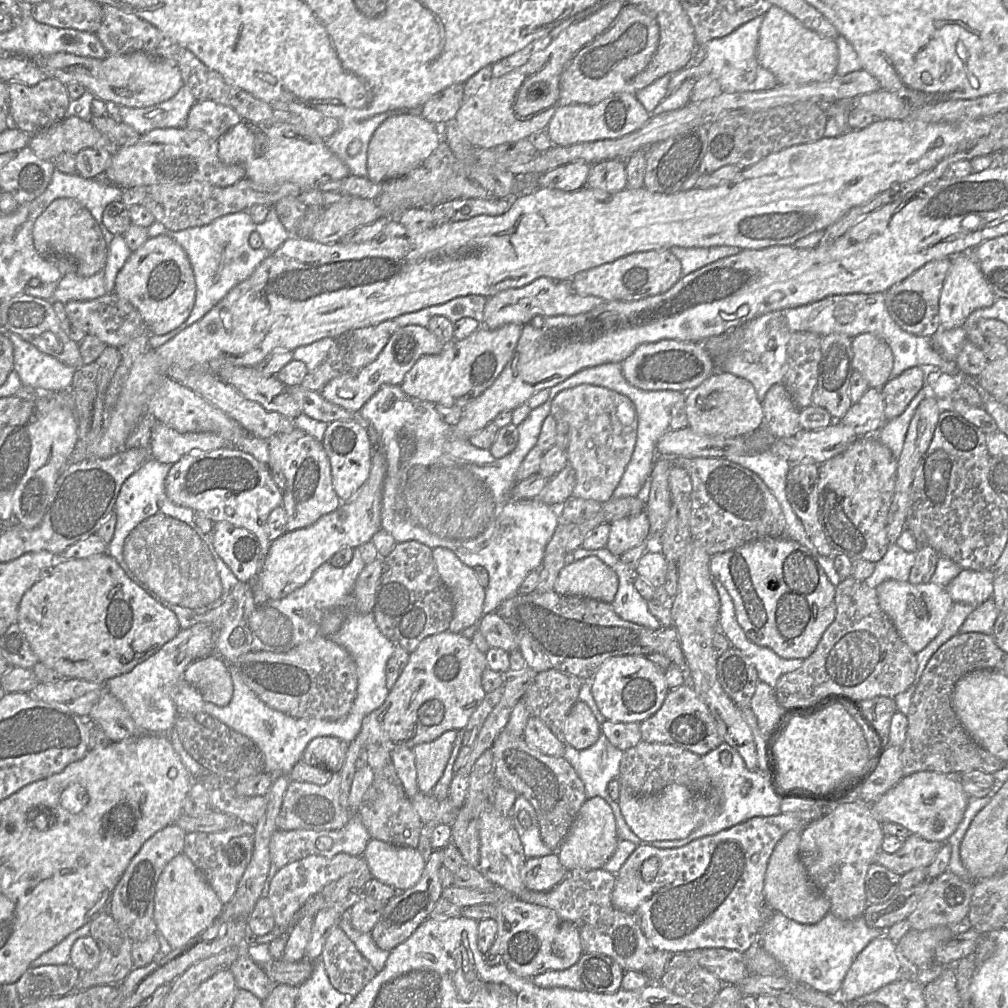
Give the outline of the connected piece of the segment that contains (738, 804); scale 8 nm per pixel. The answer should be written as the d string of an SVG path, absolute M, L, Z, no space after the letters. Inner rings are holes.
M723 742L717 748L701 756L701 758L709 775L711 788L720 795L720 813L699 825L686 838L654 840L650 841L650 846L657 848L678 848L695 839L716 834L753 817L776 816L782 813L781 804L784 799L778 794L771 778L764 772L749 770L741 755L729 744ZM746 781L751 783L751 787L745 795L742 795L742 786Z

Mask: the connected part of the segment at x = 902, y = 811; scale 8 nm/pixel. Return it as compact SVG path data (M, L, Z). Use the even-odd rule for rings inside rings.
M919 771L904 776L893 788L870 804L881 823L893 822L928 841L946 840L955 832L968 804L969 796L955 775Z

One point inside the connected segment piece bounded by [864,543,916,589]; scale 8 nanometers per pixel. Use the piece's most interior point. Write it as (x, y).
(896, 564)

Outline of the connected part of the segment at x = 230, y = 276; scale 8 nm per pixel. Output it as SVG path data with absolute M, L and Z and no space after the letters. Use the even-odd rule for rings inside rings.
M273 207L269 208L267 217L262 223L254 223L247 212L240 211L219 217L208 225L181 231L168 230L158 221L154 221L146 229L148 238L166 235L184 249L196 284L195 302L189 317L180 326L165 335L150 334L148 337L150 349L162 346L204 317L232 288L246 280L265 258L275 252L290 237ZM252 232L258 232L261 237L263 245L259 249L254 249L249 245L248 239ZM243 254L248 256L246 262L242 259Z

